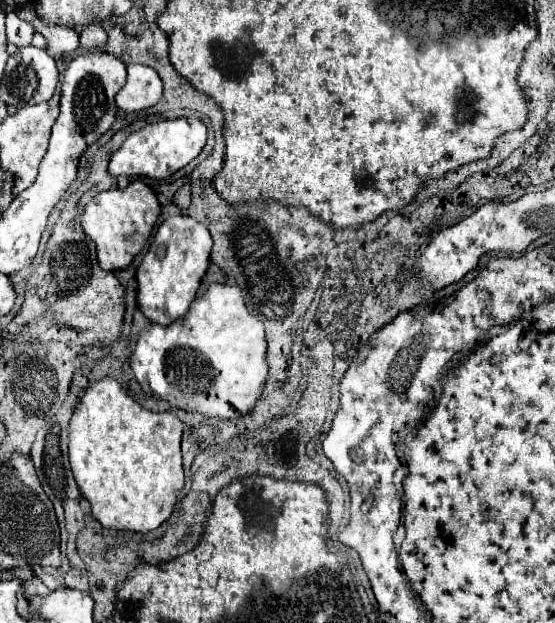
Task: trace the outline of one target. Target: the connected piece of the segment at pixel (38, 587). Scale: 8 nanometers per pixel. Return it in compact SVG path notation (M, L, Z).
M33 577L23 583L25 588L25 596L28 600L30 597L38 595L47 595L50 590L44 585L44 583L37 577Z

